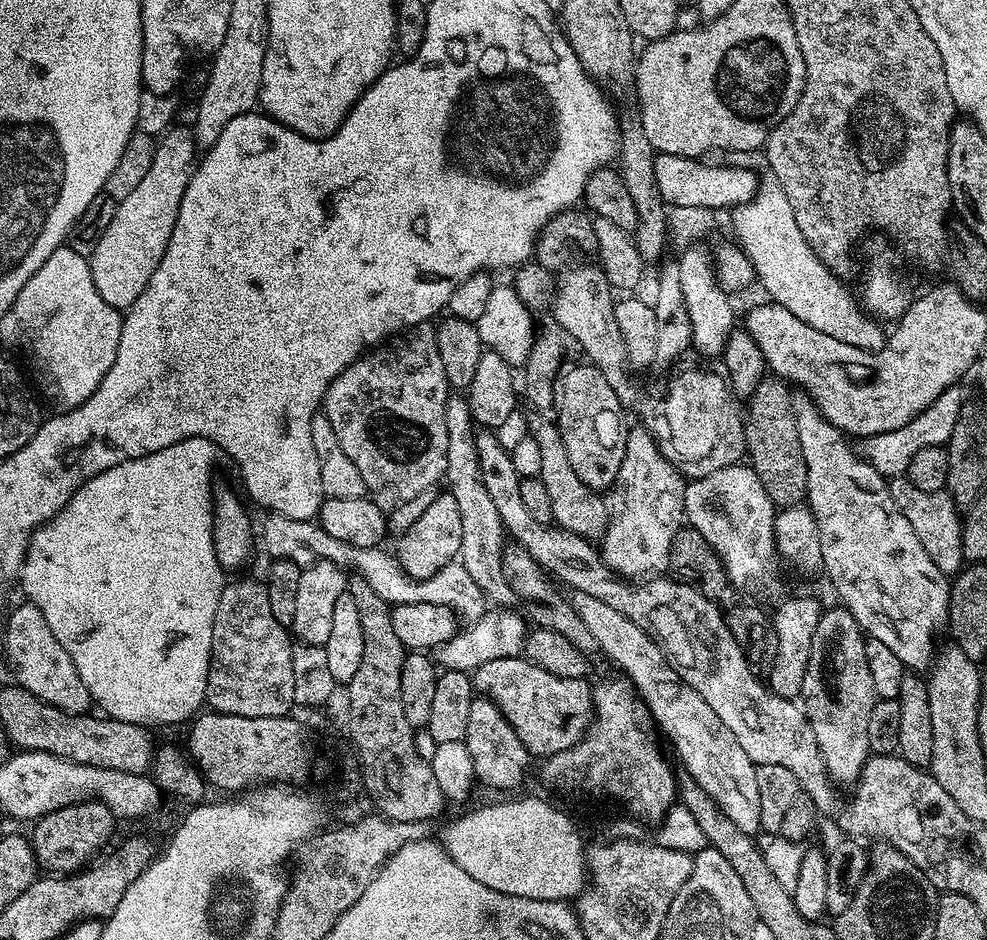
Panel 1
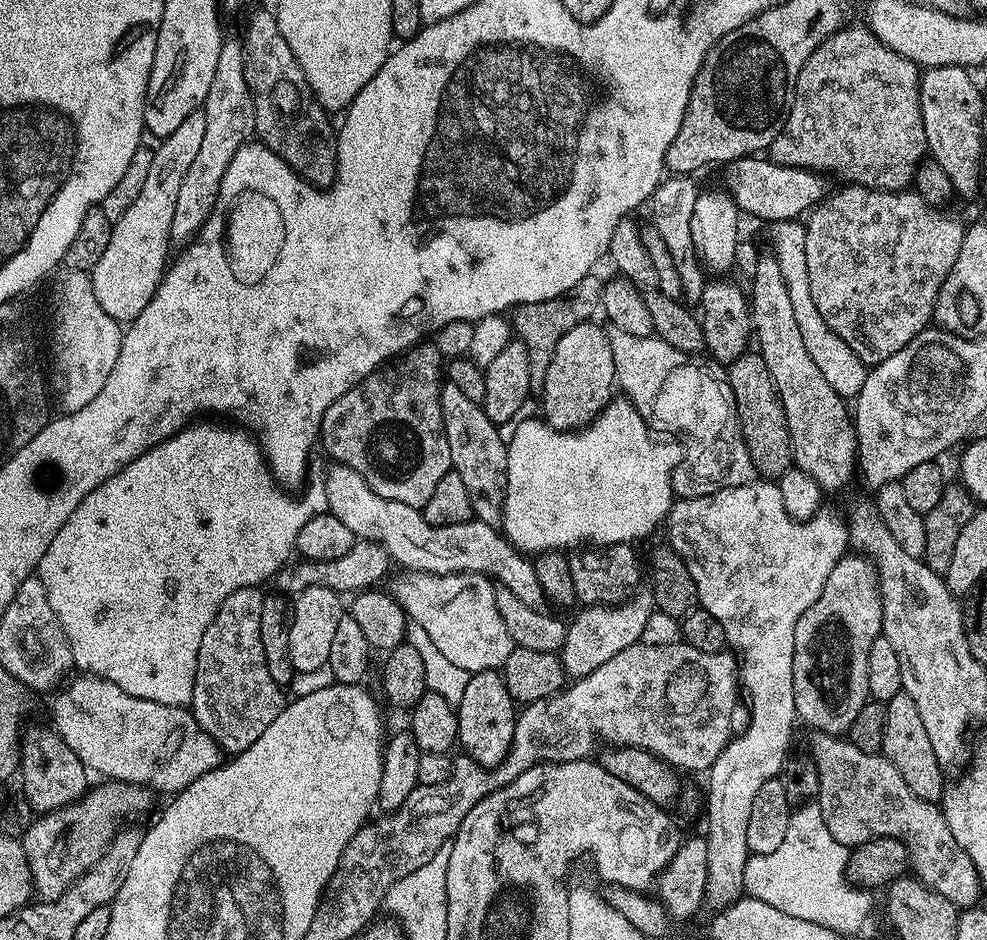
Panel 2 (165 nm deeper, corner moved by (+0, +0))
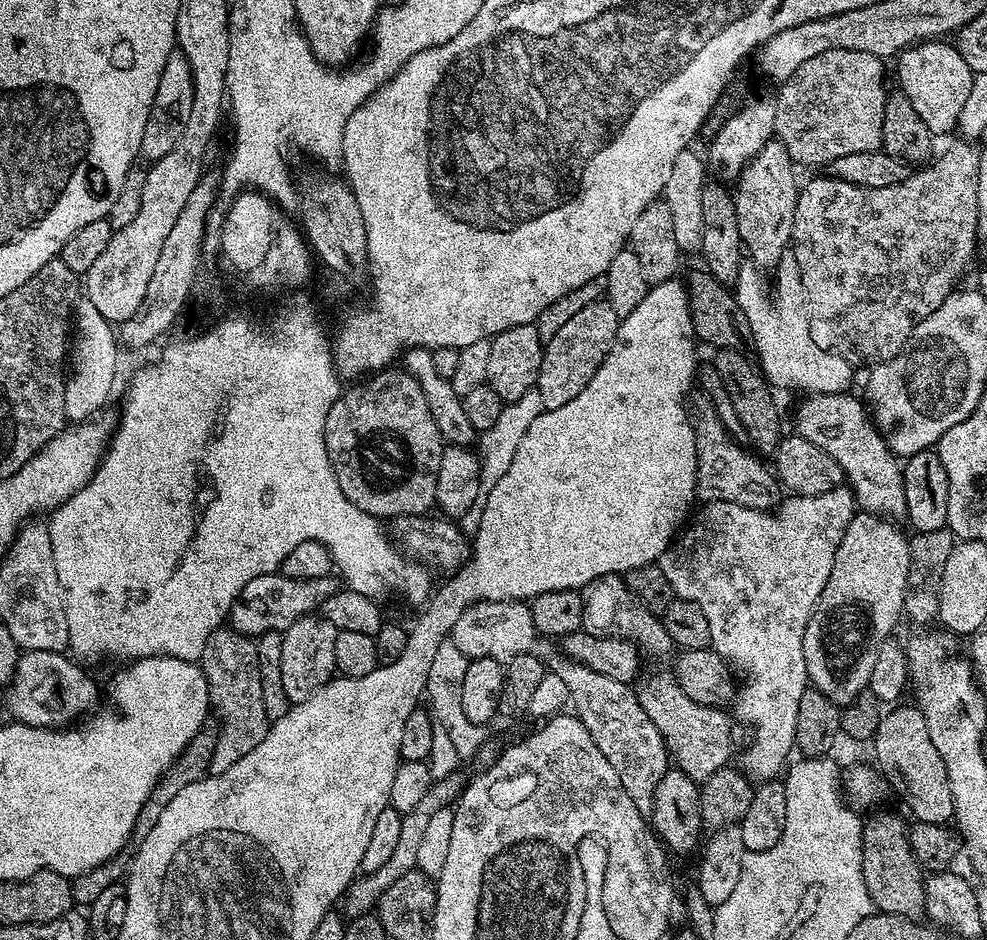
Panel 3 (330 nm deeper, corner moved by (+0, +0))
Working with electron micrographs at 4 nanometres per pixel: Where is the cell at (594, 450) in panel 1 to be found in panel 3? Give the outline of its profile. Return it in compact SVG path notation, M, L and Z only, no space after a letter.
M601 298L590 302L590 306L582 306L582 310L578 310L578 314L574 314L574 318L569 318L559 328L558 334L554 334L554 338L546 341L542 354L542 370L538 374L535 386L538 394L542 394L545 409L566 406L566 402L570 402L570 398L578 398L578 394L582 394L586 382L590 382L590 378L594 378L598 366L606 358L616 337L621 319L622 317L608 304L607 299Z

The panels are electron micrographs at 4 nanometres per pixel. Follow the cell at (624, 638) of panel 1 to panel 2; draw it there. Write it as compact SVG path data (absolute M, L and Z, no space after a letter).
M337 463L331 467L324 476L327 511L332 512L334 518L342 521L349 530L354 530L357 540L373 540L381 544L388 551L389 561L396 563L397 560L401 569L430 574L477 572L510 590L510 594L526 602L526 606L545 607L546 597L542 586L538 586L538 574L534 574L532 560L517 551L499 527L475 518L457 524L432 524L421 509L374 494L358 470L350 470L350 466Z

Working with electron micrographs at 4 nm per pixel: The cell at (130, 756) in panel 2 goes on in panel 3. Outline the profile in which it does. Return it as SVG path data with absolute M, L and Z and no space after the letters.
M46 650L21 655L12 683L7 685L5 692L8 693L4 696L4 704L13 721L28 724L31 728L68 726L97 707L95 682L66 657L64 652Z

